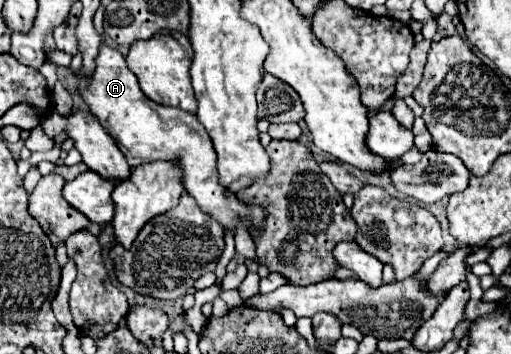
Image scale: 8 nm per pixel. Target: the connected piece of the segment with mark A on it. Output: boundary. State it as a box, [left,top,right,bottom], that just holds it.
[76,45,266,229]

